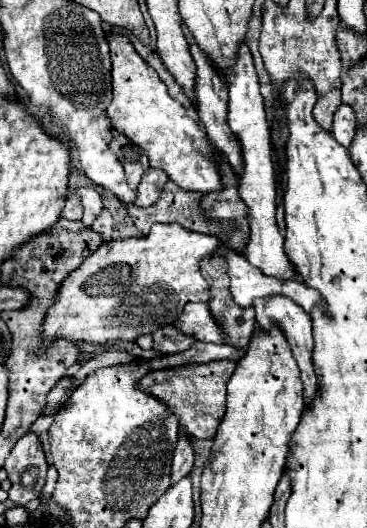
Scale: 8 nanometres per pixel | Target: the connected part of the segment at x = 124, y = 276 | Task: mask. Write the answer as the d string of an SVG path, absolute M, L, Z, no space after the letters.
M155 224L147 236L101 244L77 270L67 276L67 280L63 280L55 304L51 304L45 312L41 328L43 344L35 352L41 354L47 344L53 344L59 338L91 344L109 344L113 340L133 342L143 334L153 334L157 328L173 324L187 302L209 300L209 284L199 272L199 262L203 256L219 250L219 240L215 236L185 230L179 224Z

